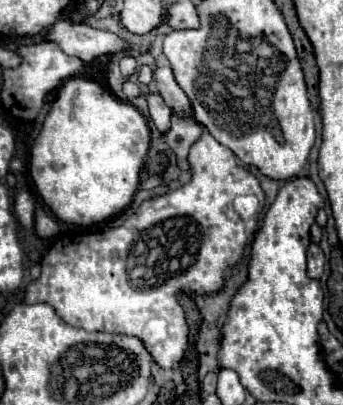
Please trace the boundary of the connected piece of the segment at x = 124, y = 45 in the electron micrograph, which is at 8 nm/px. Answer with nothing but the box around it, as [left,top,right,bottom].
[48,20,130,62]

